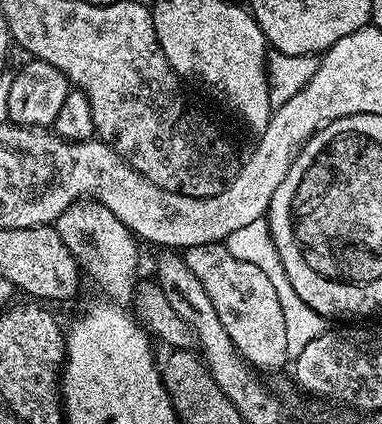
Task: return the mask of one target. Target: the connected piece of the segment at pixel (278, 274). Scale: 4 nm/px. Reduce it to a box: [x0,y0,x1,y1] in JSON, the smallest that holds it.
[225,218,324,356]

